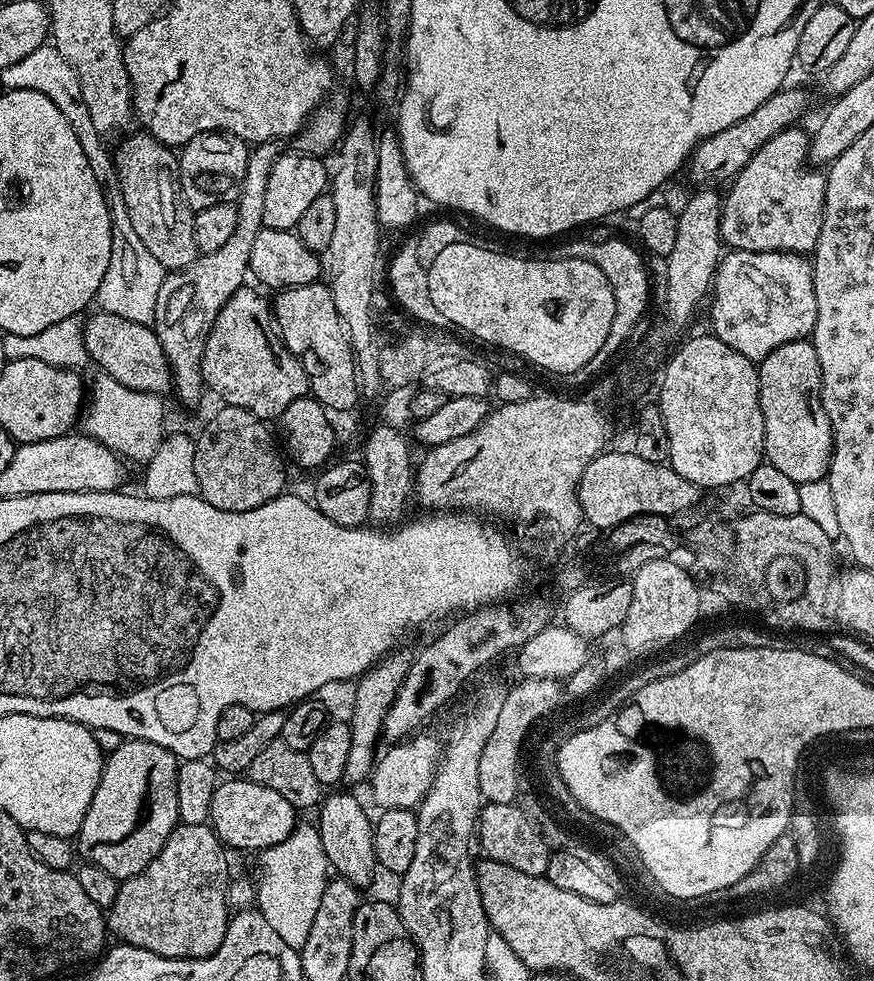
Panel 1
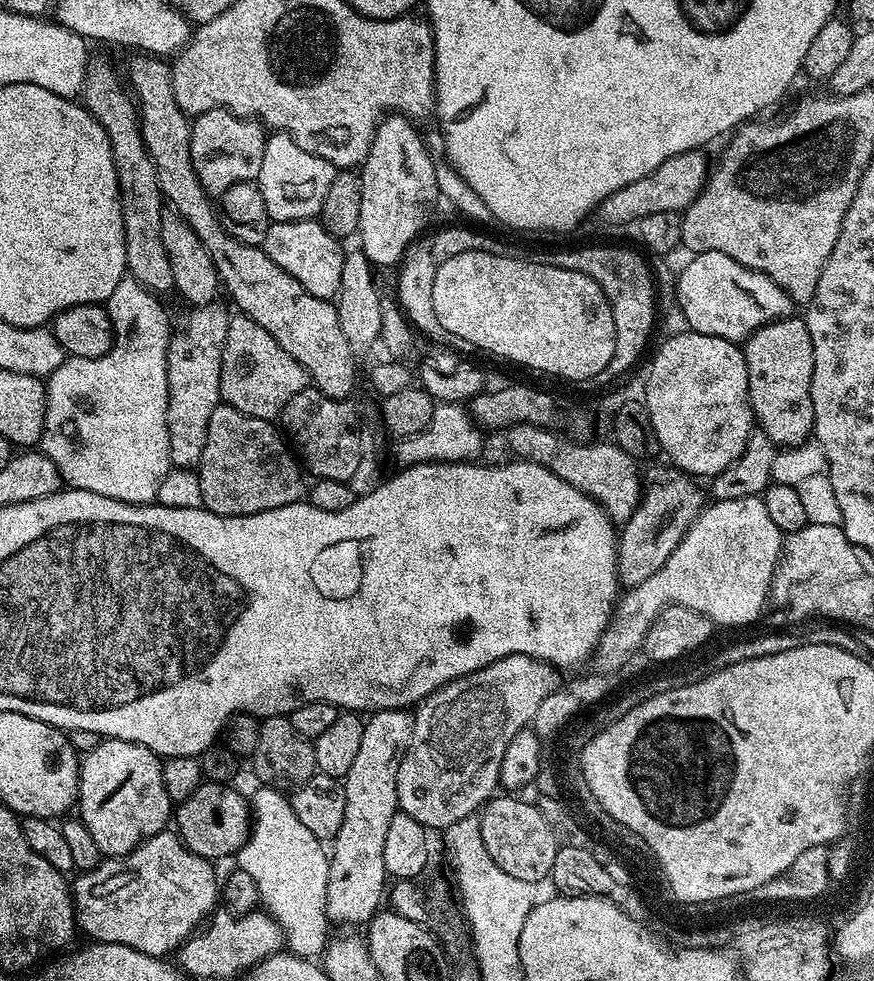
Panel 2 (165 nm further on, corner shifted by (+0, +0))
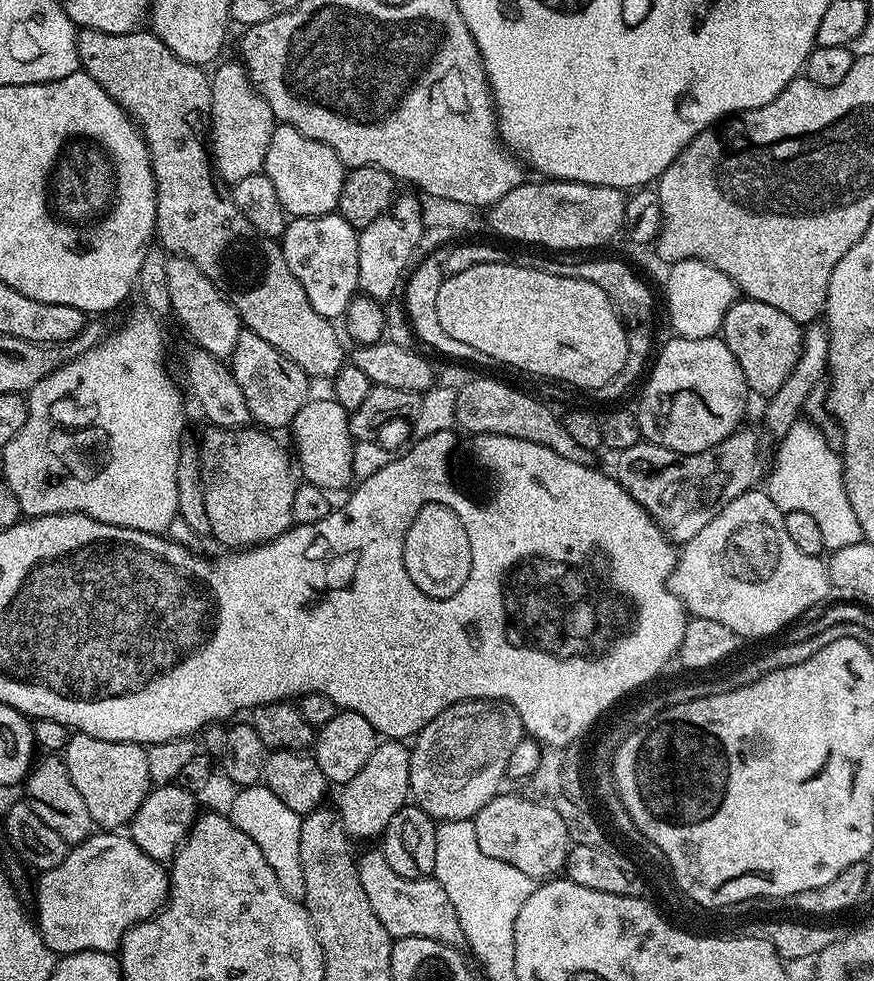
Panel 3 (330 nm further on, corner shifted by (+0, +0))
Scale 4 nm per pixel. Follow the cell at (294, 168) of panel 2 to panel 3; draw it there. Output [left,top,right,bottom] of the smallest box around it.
[262,123,346,217]

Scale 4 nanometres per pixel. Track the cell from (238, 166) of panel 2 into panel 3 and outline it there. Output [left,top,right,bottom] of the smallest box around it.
[208,63,278,186]

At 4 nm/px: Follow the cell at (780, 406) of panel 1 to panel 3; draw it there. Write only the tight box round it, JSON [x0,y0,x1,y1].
[722,298,804,398]

